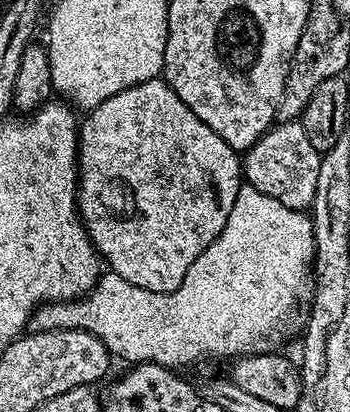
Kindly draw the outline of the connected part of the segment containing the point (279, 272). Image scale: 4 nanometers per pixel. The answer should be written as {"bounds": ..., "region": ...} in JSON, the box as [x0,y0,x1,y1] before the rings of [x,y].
{"bounds":[84,187,316,370],"region":[[[245,187],[238,194],[238,198],[234,198],[234,210],[230,210],[230,218],[226,218],[226,226],[222,226],[222,234],[218,234],[218,238],[213,244],[188,267],[186,278],[182,282],[182,286],[178,286],[178,290],[173,292],[142,290],[138,286],[126,282],[126,278],[122,278],[117,272],[108,270],[96,281],[96,285],[91,292],[87,293],[94,306],[86,312],[84,318],[88,320],[88,324],[92,324],[89,333],[98,337],[108,347],[109,353],[113,357],[121,356],[122,359],[129,360],[127,363],[132,366],[137,364],[161,364],[163,368],[176,370],[179,369],[179,364],[192,364],[199,356],[232,356],[231,358],[236,358],[241,354],[251,353],[253,349],[260,346],[255,346],[255,344],[260,344],[263,340],[270,339],[279,330],[280,323],[299,306],[300,299],[304,296],[304,291],[307,288],[309,291],[310,288],[310,277],[314,272],[315,255],[316,239],[312,229],[312,218],[307,211],[298,208],[287,208],[282,206],[282,202],[278,202],[258,190]]]}

